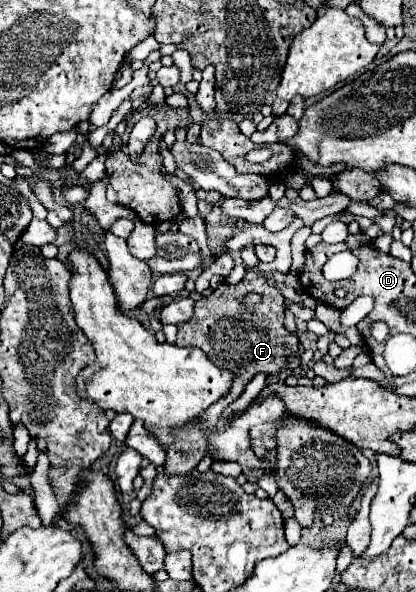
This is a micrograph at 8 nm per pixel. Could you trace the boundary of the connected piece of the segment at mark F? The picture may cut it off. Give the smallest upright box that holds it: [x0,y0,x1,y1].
[177,269,299,431]

